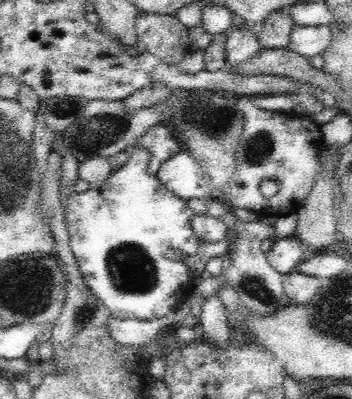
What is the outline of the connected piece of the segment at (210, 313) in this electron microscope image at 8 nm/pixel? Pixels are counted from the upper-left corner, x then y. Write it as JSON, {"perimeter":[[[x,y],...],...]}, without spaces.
{"perimeter":[[[217,294],[206,297],[201,306],[200,326],[204,331],[203,340],[216,347],[227,347],[230,343],[232,328],[226,318],[226,307]]]}

